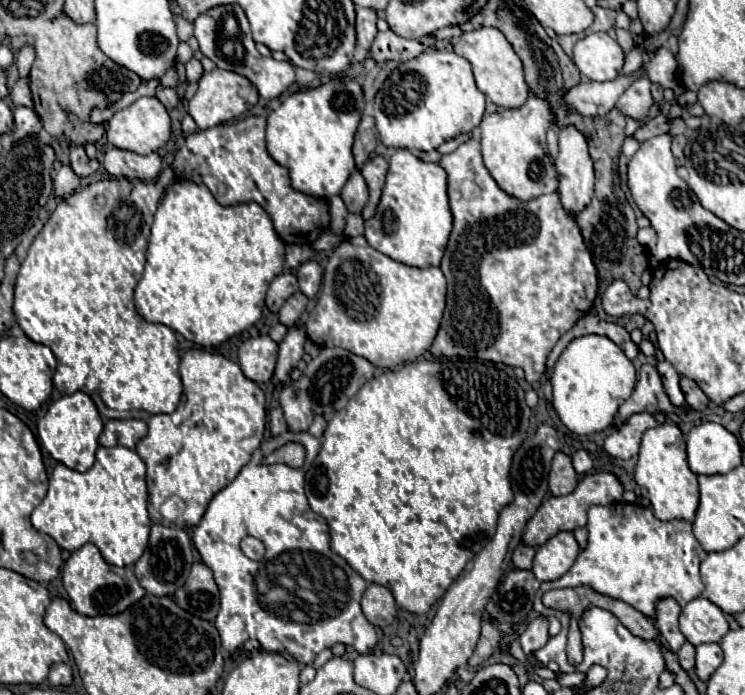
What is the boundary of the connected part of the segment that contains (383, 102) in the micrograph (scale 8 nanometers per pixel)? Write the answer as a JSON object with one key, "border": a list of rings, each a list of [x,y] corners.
{"border":[[[426,49],[410,61],[402,61],[374,97],[372,115],[380,141],[386,147],[432,151],[444,141],[476,129],[484,117],[484,93],[476,89],[470,63],[454,51]]]}

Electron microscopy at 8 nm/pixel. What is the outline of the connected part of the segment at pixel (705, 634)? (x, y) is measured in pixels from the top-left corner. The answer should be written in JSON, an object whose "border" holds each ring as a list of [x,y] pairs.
{"border":[[[696,597],[680,613],[680,631],[692,645],[716,643],[728,633],[728,621],[720,607]]]}

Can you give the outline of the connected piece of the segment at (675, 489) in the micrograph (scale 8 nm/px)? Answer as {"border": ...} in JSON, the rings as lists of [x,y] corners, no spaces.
{"border":[[[664,423],[644,431],[640,443],[640,455],[634,471],[636,483],[642,489],[642,497],[650,499],[654,515],[658,519],[684,519],[692,521],[698,507],[698,481],[686,461],[686,441],[676,423]]]}

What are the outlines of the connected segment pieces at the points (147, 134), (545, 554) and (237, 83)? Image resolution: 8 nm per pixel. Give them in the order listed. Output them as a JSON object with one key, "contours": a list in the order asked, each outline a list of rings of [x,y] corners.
{"contours":[[[[140,97],[126,109],[120,109],[112,115],[112,119],[106,123],[106,135],[108,141],[118,149],[148,155],[164,147],[170,139],[170,117],[166,107],[156,97]]],[[[560,531],[554,537],[550,537],[546,543],[536,547],[532,573],[536,575],[538,581],[558,579],[572,567],[578,553],[580,547],[574,535],[570,531]]],[[[214,69],[214,71],[202,75],[198,91],[188,103],[188,113],[194,117],[198,129],[210,129],[210,127],[226,123],[230,119],[242,117],[256,103],[258,103],[258,91],[246,77],[242,77],[242,75],[234,73],[234,71]]]]}

